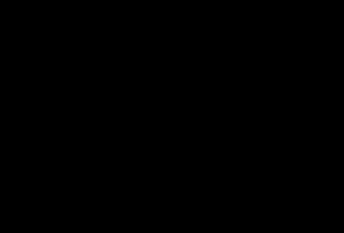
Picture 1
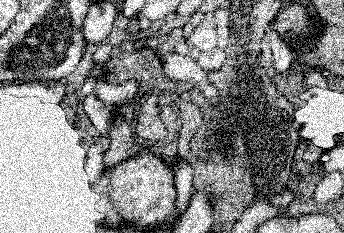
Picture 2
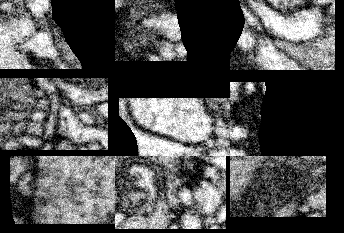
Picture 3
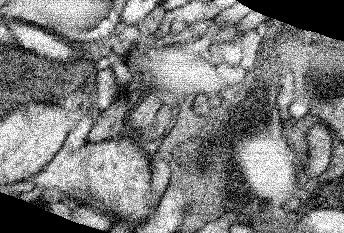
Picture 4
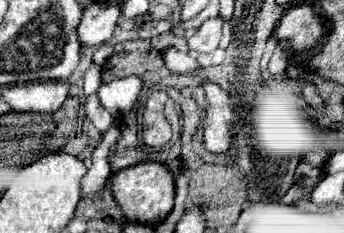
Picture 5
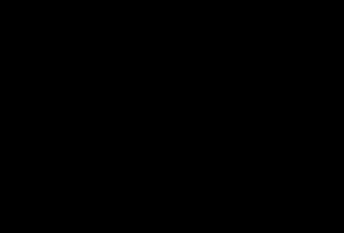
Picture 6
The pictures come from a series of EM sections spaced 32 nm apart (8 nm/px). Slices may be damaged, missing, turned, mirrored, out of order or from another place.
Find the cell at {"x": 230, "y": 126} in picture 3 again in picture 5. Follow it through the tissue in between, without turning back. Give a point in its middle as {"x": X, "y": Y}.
{"x": 96, "y": 30}

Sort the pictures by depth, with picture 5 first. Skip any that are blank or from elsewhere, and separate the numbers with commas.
5, 2, 4, 3

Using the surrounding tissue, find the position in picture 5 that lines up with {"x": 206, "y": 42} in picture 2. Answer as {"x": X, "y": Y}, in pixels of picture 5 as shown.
{"x": 208, "y": 44}

